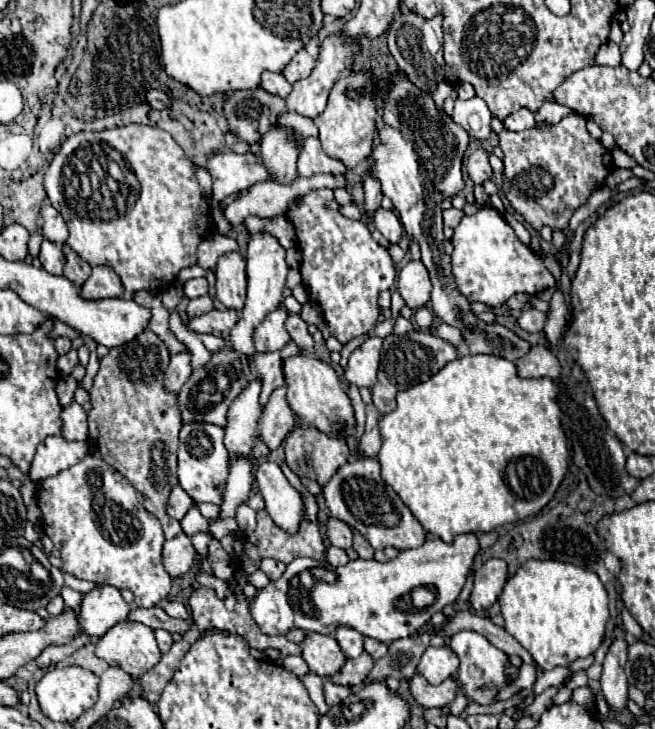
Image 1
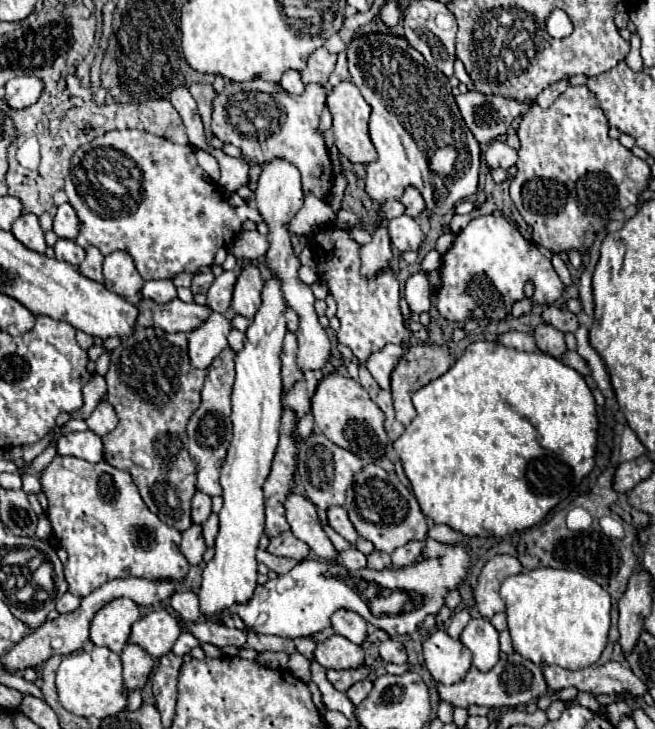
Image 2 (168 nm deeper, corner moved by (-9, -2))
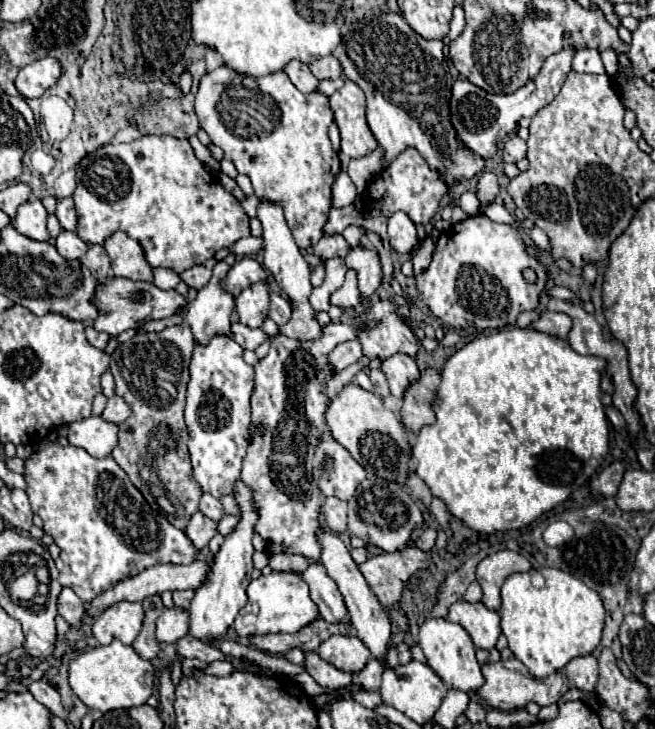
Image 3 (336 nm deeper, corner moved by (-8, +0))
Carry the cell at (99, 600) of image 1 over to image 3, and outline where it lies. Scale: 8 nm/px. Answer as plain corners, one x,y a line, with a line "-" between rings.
119,601
107,607
93,623
93,637
101,645
109,645
113,639
131,645
143,627
143,607
141,603

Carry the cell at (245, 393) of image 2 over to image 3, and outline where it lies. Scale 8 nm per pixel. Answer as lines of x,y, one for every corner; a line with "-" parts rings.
237,481
233,495
239,503
243,519
237,523
235,531
225,537
219,553
213,559
213,565
211,565
213,571
209,573
209,579
195,591
195,597
193,597
191,607
189,607
189,613
191,613
189,635
203,641
203,643
209,643
209,641
215,641
217,637
221,637
233,625
241,607
247,603
245,589
251,583
251,573
253,573
251,555
253,555
255,549
251,545
251,537
255,533
253,527
255,527
255,521
257,521
257,511
251,505
253,491
249,491
249,487
245,487
245,483

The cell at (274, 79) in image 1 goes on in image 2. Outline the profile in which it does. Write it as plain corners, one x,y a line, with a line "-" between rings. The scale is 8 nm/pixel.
286,71
280,79
280,85
288,91
288,93
302,93
304,91
304,83
300,79
298,71

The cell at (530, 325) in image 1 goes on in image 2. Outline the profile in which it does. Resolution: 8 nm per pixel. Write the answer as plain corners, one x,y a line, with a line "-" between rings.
548,305
548,307
542,311
542,319
544,319
544,323
552,325
554,329
558,329
558,331
562,331
562,333
566,333
566,331
572,331
572,333
574,333
574,331
578,329
578,319
576,319
576,315
570,313
570,311
562,311
562,309
554,307
554,305

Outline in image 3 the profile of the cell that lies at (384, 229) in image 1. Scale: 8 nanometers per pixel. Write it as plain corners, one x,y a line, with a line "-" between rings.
401,211
395,213
389,219
387,233
389,233
391,247
397,253
411,253
419,245
419,239
417,239
417,231
415,231
413,221
405,213
401,213

